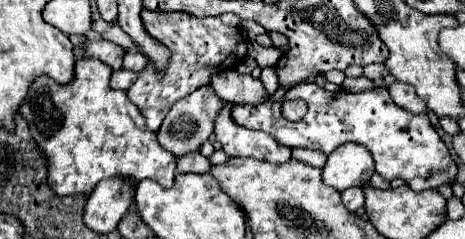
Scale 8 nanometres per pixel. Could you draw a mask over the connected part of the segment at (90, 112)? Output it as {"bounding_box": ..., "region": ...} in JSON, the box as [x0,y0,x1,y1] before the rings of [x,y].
{"bounding_box":[19,58,175,196],"region":[[[79,58],[75,62],[75,76],[69,84],[57,84],[55,80],[51,80],[49,76],[39,76],[19,112],[21,116],[29,122],[31,134],[41,150],[41,154],[47,158],[47,182],[51,186],[51,190],[55,190],[59,196],[69,196],[69,194],[91,194],[93,188],[97,186],[97,182],[101,178],[113,178],[113,176],[123,176],[123,178],[135,178],[135,182],[149,178],[159,182],[163,188],[171,188],[173,180],[175,180],[175,156],[171,156],[171,152],[167,152],[165,148],[159,146],[155,132],[151,132],[145,126],[145,120],[139,112],[139,108],[127,98],[127,92],[123,90],[113,90],[109,86],[109,78],[111,78],[111,68],[107,68],[107,64],[103,64],[101,60],[95,58]]]}

